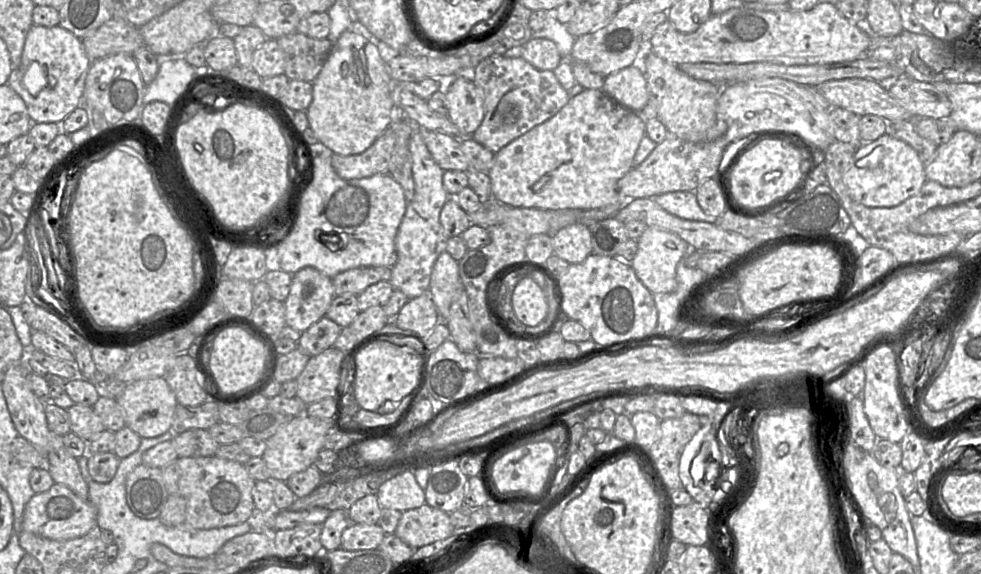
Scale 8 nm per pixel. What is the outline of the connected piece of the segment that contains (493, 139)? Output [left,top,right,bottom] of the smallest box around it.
[469,55,569,153]

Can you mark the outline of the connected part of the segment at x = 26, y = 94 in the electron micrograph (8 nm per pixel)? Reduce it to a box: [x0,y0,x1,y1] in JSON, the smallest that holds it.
[7,24,92,124]

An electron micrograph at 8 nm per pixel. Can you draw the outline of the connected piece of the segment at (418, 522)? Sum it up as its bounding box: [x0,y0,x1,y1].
[394,504,453,549]

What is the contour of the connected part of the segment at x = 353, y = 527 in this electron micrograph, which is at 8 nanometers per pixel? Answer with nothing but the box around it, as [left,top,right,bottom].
[340,523,385,551]

